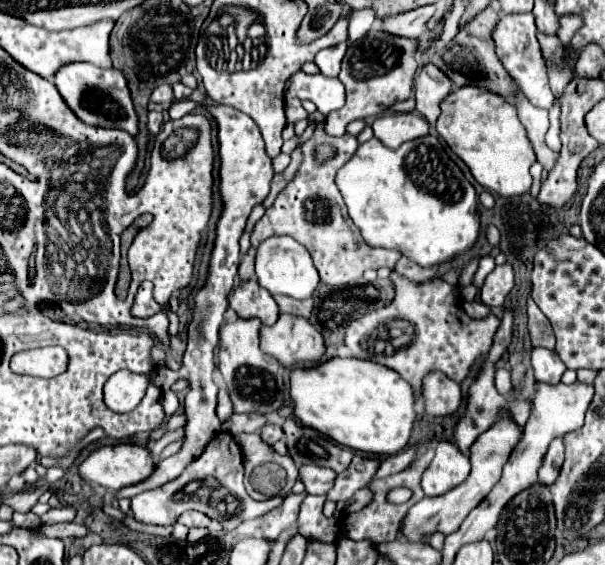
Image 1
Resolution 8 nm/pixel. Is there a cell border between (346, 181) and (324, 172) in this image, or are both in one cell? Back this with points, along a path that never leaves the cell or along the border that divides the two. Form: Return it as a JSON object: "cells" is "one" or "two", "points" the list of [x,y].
{"cells":"two","points":[[360,145],[353,157],[337,171],[335,183],[343,196],[346,212],[350,220],[358,227],[358,232],[361,234]]}

